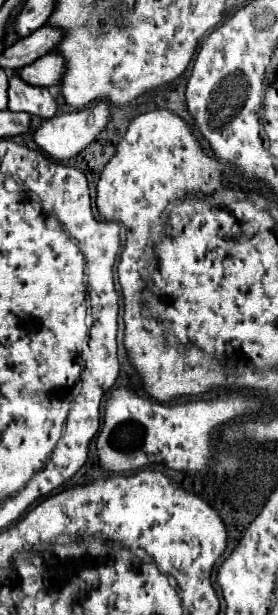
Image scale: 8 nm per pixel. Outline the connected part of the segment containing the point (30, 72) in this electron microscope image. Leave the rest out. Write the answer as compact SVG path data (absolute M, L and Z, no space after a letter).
M52 52L52 54L40 56L32 64L16 72L24 82L32 86L54 86L54 84L60 84L60 78L64 76L64 58Z

